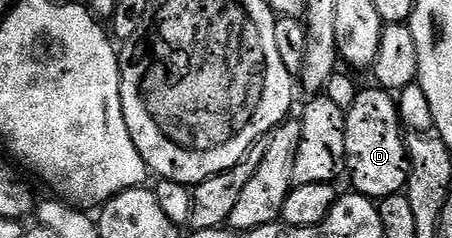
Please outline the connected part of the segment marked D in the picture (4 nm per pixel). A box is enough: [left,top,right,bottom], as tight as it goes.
[345,87,409,199]

